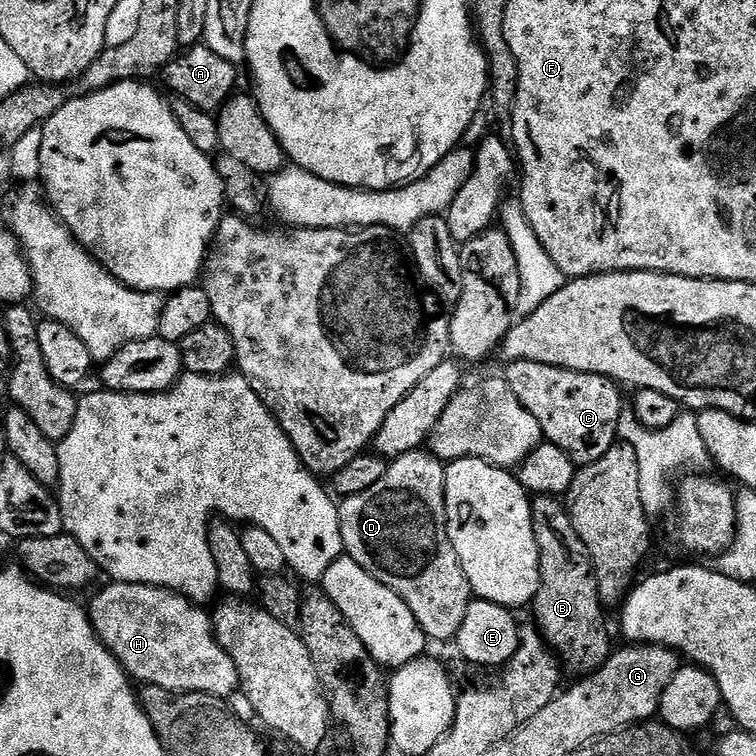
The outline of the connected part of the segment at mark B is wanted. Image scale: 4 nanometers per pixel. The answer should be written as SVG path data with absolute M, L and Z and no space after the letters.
M532 496L532 525L534 526L534 538L538 542L538 554L540 555L540 585L536 591L536 598L530 605L530 611L536 615L534 620L535 627L540 629L540 634L548 647L556 653L561 665L565 669L568 668L572 672L577 672L575 675L580 678L587 677L589 674L596 672L600 667L608 661L608 657L614 651L612 640L608 637L608 628L604 625L604 612L602 601L600 599L600 587L596 581L596 571L592 569L592 559L590 558L590 550L586 550L586 542L582 542L582 538L578 538L578 530L574 530L574 522L570 522L570 514L568 513L567 503L558 496Z

